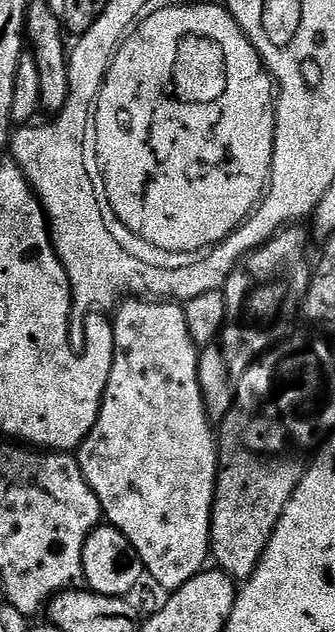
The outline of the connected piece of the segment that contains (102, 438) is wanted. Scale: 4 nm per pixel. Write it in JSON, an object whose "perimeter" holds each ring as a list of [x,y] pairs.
{"perimeter":[[[126,298],[113,309],[112,323],[114,325],[114,357],[112,370],[108,374],[108,386],[104,390],[102,405],[96,418],[96,424],[84,438],[84,442],[76,449],[76,459],[88,486],[100,498],[103,517],[113,527],[119,528],[134,547],[134,553],[142,559],[142,567],[147,577],[151,576],[160,587],[173,590],[184,586],[207,567],[210,555],[210,519],[214,509],[214,491],[218,485],[218,449],[216,428],[210,415],[206,413],[206,400],[202,396],[202,387],[198,377],[199,345],[192,342],[192,334],[188,334],[188,322],[184,322],[184,307],[178,302],[167,302],[162,298]]]}

